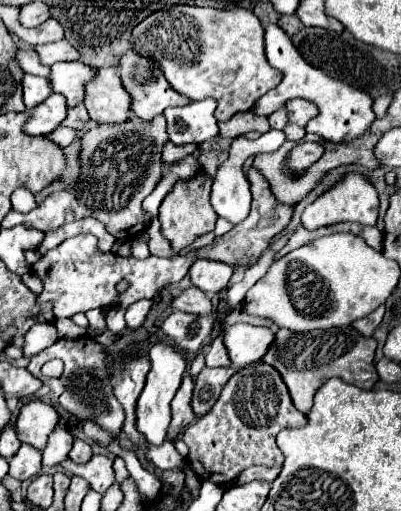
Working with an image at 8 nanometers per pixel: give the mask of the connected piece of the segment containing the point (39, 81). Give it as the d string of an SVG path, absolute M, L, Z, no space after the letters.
M36 75L22 77L22 91L24 91L22 99L24 99L26 109L36 107L36 103L42 103L52 93L52 89L48 89L48 79L36 77Z

